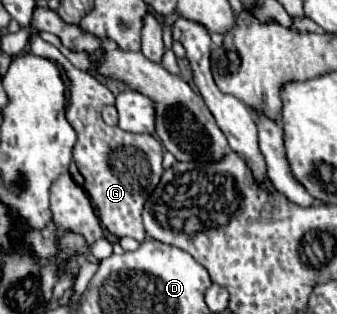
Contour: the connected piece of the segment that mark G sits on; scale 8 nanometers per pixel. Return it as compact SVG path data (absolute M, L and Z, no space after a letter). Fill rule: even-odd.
M32 38L32 52L36 56L46 56L52 58L56 62L60 62L60 66L64 68L68 80L70 80L70 94L68 94L68 106L66 106L66 120L70 122L70 126L76 130L78 134L78 142L74 148L74 158L70 164L70 174L74 178L76 184L80 184L94 208L96 214L100 218L100 224L104 228L108 228L110 234L122 238L122 236L130 236L138 242L142 242L146 238L144 226L142 226L142 206L146 202L146 198L154 192L156 184L160 182L162 176L162 152L164 148L160 146L162 142L152 136L152 134L132 134L126 132L118 126L108 126L102 120L102 108L110 102L116 100L116 96L104 86L100 84L92 74L86 74L78 68L74 68L64 56L62 52L44 42L42 38ZM120 148L120 162L122 166L118 166L118 170L112 164L112 154ZM132 148L136 150L136 160L130 162L132 158L128 158L128 152L132 154Z

